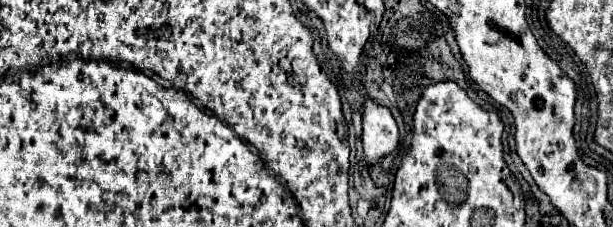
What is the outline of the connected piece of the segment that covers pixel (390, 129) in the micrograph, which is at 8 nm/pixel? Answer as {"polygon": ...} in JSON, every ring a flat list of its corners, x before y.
{"polygon":[[371,97,363,105,363,149,367,165,379,163,399,147,399,127,391,111]]}

